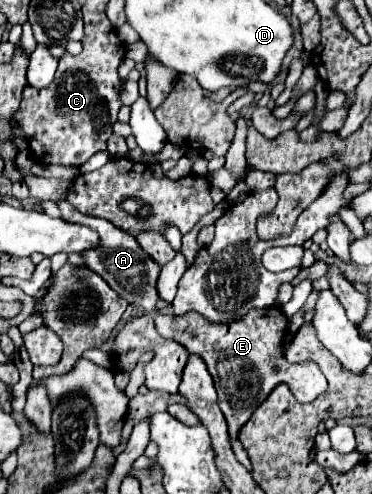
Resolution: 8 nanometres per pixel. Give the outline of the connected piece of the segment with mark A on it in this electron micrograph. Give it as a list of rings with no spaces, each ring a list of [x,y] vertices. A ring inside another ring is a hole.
[[[59,200],[57,202],[59,210],[61,210],[61,218],[65,222],[73,222],[73,224],[83,224],[89,226],[91,230],[95,230],[99,234],[99,246],[81,252],[85,264],[97,272],[121,298],[125,298],[131,306],[141,308],[145,312],[155,310],[157,302],[159,302],[159,292],[157,292],[157,278],[161,272],[161,266],[157,262],[153,262],[153,258],[149,258],[149,254],[145,254],[145,250],[139,246],[139,242],[135,240],[135,236],[127,234],[125,230],[113,226],[111,222],[105,222],[101,218],[93,218],[87,214],[81,214],[79,210],[75,210],[67,200]]]

